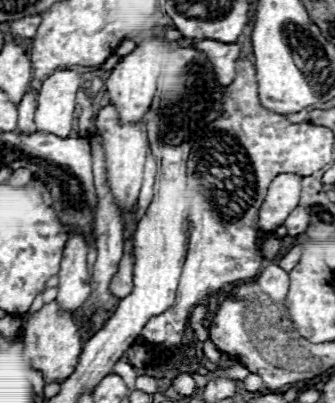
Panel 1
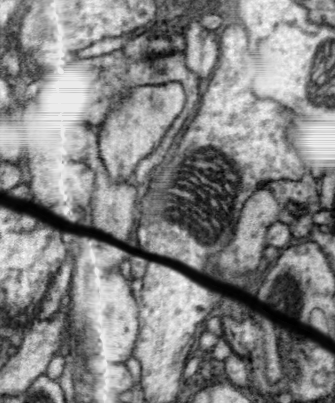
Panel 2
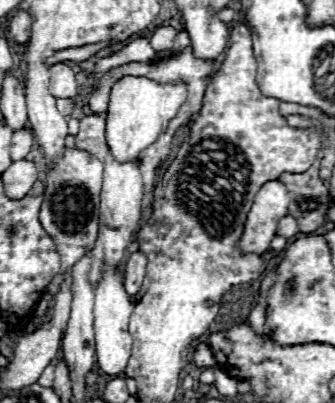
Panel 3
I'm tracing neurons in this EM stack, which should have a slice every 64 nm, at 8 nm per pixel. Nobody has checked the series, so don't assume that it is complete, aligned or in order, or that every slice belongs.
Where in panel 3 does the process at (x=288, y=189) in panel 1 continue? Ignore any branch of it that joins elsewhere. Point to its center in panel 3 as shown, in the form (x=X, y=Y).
(x=272, y=202)

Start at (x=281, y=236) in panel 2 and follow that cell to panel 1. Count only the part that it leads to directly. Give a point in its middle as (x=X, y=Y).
(x=298, y=221)

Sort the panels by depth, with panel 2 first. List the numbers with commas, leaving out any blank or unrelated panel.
2, 3, 1

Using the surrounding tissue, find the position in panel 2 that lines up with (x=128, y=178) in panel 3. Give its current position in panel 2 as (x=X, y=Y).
(x=122, y=186)

